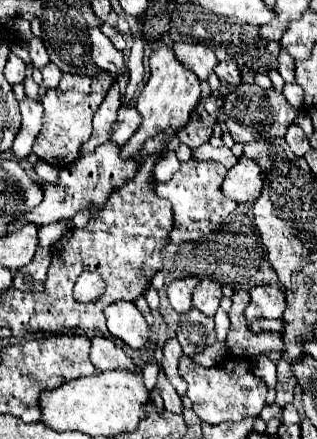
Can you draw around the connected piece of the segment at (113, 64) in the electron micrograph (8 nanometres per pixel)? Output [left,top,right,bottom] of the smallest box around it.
[90,27,126,75]

